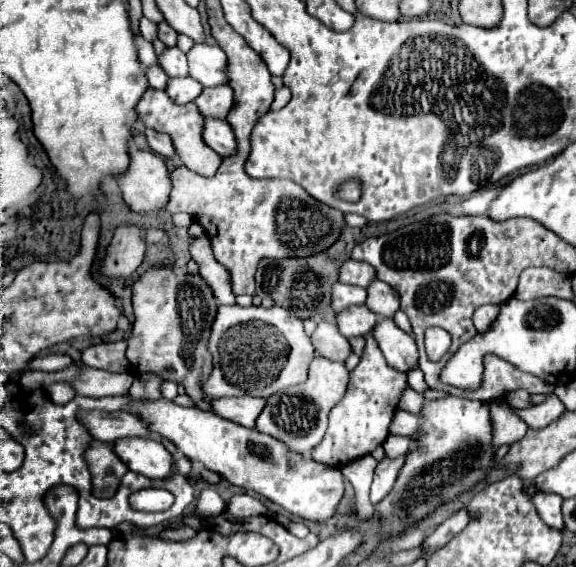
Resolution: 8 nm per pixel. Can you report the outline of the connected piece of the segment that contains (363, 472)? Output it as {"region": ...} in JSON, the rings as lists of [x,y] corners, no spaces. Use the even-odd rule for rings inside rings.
{"region":[[[367,455],[367,457],[351,461],[349,465],[345,465],[341,469],[345,479],[349,479],[351,485],[355,487],[355,505],[357,505],[361,519],[371,517],[373,509],[375,509],[375,505],[369,499],[369,487],[371,487],[375,467],[377,467],[377,461],[371,455]]]}

